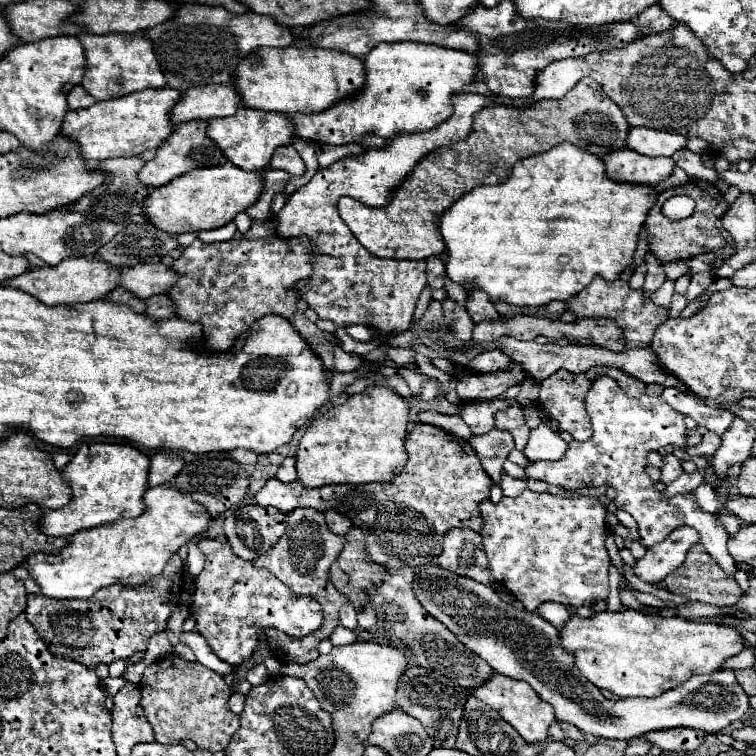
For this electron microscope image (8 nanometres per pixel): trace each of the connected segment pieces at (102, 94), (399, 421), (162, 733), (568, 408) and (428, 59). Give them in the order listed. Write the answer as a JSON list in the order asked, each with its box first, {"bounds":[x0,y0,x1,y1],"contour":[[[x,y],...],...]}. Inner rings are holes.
[{"bounds":[80,32,166,100],"contour":[[[82,32],[80,42],[86,50],[88,68],[82,80],[82,86],[96,100],[112,100],[120,98],[144,88],[162,88],[166,86],[166,78],[156,60],[152,42],[144,34],[90,34]]]},{"bounds":[296,386,408,488],"contour":[[[368,386],[342,406],[332,406],[304,432],[296,470],[298,480],[308,488],[326,484],[368,484],[390,482],[408,462],[404,440],[408,432],[408,404],[392,388]]]},{"bounds":[138,654,240,754],"contour":[[[168,654],[144,670],[138,688],[142,692],[140,704],[144,716],[152,724],[156,742],[160,744],[178,744],[180,740],[190,738],[198,748],[214,754],[228,746],[230,738],[240,727],[239,715],[228,708],[230,688],[224,678],[206,670],[198,662],[188,662],[175,654]]]},{"bounds":[538,368,646,440],"contour":[[[592,368],[586,374],[566,374],[566,370],[558,370],[558,374],[552,374],[550,378],[542,380],[542,390],[540,390],[540,398],[538,404],[542,406],[542,410],[546,410],[560,426],[560,430],[566,430],[574,436],[574,440],[588,440],[592,436],[592,424],[586,416],[586,408],[584,408],[584,398],[586,398],[586,388],[592,386],[592,382],[596,380],[596,376],[610,376],[614,380],[618,380],[618,386],[624,388],[626,394],[630,396],[642,396],[646,384],[638,382],[636,378],[630,378],[626,374],[622,374],[620,370],[614,368]]]},{"bounds":[292,42,478,144],"contour":[[[422,42],[380,43],[374,50],[370,50],[370,54],[366,54],[364,66],[366,66],[366,86],[354,98],[338,102],[332,110],[324,110],[320,114],[292,116],[298,136],[316,144],[348,144],[348,142],[358,142],[364,134],[392,138],[400,132],[412,134],[412,132],[430,130],[452,116],[452,98],[466,84],[472,84],[478,74],[478,58],[474,54],[434,44],[422,44]]]}]

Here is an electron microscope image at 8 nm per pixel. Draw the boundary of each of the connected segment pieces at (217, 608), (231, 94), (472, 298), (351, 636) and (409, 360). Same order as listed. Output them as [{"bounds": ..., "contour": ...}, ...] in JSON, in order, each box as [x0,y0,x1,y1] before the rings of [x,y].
[{"bounds":[190,538,322,666],"contour":[[[202,538],[198,548],[206,556],[206,566],[196,578],[194,604],[190,612],[196,616],[196,632],[208,640],[214,654],[224,662],[238,666],[250,658],[260,630],[278,628],[288,636],[302,638],[320,628],[322,608],[314,598],[294,594],[268,570],[254,568],[252,562],[238,558],[228,542]]]},{"bounds":[172,84,242,122],"contour":[[[232,84],[196,86],[182,94],[180,102],[172,110],[172,122],[188,120],[212,120],[220,116],[234,116],[242,106],[242,98]]]},{"bounds":[466,290,498,324],"contour":[[[474,290],[474,292],[466,298],[466,310],[468,310],[470,318],[472,318],[476,324],[498,316],[494,304],[490,302],[490,298],[488,298],[482,290]]]},{"bounds":[330,626,356,646],"contour":[[[336,626],[334,632],[330,634],[330,642],[334,646],[346,646],[346,644],[352,644],[356,642],[356,632],[354,630],[348,630],[344,626]]]},{"bounds":[388,348,416,366],"contour":[[[388,348],[388,358],[398,366],[410,366],[416,360],[416,352],[410,348]]]}]

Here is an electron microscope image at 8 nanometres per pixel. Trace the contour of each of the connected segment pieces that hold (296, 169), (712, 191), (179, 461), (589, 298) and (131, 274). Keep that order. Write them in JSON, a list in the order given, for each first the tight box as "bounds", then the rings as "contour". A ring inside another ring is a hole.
[{"bounds":[270,146,306,176],"contour":[[[282,146],[274,152],[274,158],[270,162],[272,168],[278,168],[278,170],[284,170],[292,176],[302,176],[306,172],[306,166],[300,158],[300,154],[296,152],[294,146]]]},{"bounds":[644,180,728,264],"contour":[[[690,180],[684,186],[676,186],[670,190],[664,190],[658,196],[656,206],[648,212],[648,218],[644,222],[646,230],[648,230],[648,252],[652,252],[656,256],[658,262],[666,264],[666,262],[676,262],[676,260],[690,260],[698,254],[706,254],[706,252],[716,252],[720,248],[726,246],[724,236],[720,236],[720,230],[716,226],[716,220],[728,210],[728,202],[724,200],[722,192],[718,190],[716,184],[708,184],[708,182],[698,182],[698,180]],[[674,194],[686,194],[696,202],[696,210],[690,218],[686,220],[678,220],[672,222],[662,214],[662,204],[674,196]]]},{"bounds":[148,452,184,486],"contour":[[[158,452],[152,456],[148,486],[168,484],[184,468],[184,458],[176,452]]]},{"bounds":[568,276,666,348],"contour":[[[602,276],[594,278],[590,286],[586,286],[578,296],[568,300],[568,312],[578,314],[578,318],[588,318],[588,316],[604,316],[616,320],[624,328],[624,338],[626,338],[626,348],[646,348],[650,346],[656,328],[666,320],[666,308],[660,308],[652,304],[650,300],[642,300],[642,290],[632,290],[628,282],[624,280],[614,280],[606,282]]]},{"bounds":[120,264,178,298],"contour":[[[142,264],[122,268],[120,284],[134,292],[138,298],[150,298],[154,294],[166,294],[176,284],[178,274],[172,266],[164,264]]]}]

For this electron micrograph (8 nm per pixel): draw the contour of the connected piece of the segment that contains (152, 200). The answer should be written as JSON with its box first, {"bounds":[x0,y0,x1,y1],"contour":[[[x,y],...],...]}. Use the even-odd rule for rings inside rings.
{"bounds":[142,162,262,236],"contour":[[[226,162],[222,166],[190,170],[170,180],[166,186],[150,190],[142,204],[142,214],[150,224],[172,236],[184,232],[214,230],[232,222],[238,212],[244,212],[252,202],[256,202],[260,192],[262,172],[246,172],[232,162]]]}

